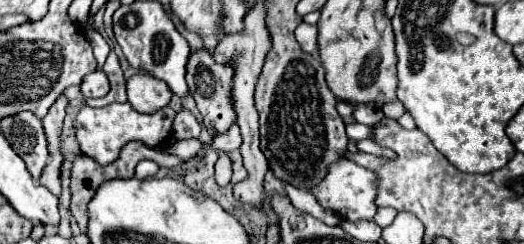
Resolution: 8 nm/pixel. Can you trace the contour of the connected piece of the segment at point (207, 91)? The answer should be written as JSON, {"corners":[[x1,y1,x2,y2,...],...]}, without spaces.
{"corners":[[198,50,188,60,186,82,190,86,192,98,196,100,196,108,198,108,198,112,202,116,202,124,206,126,206,130,212,136,228,132,228,128,236,122,236,112,232,108,232,98,230,98,232,78,234,78,234,70,228,64,214,62,214,58,210,56,208,50]]}

